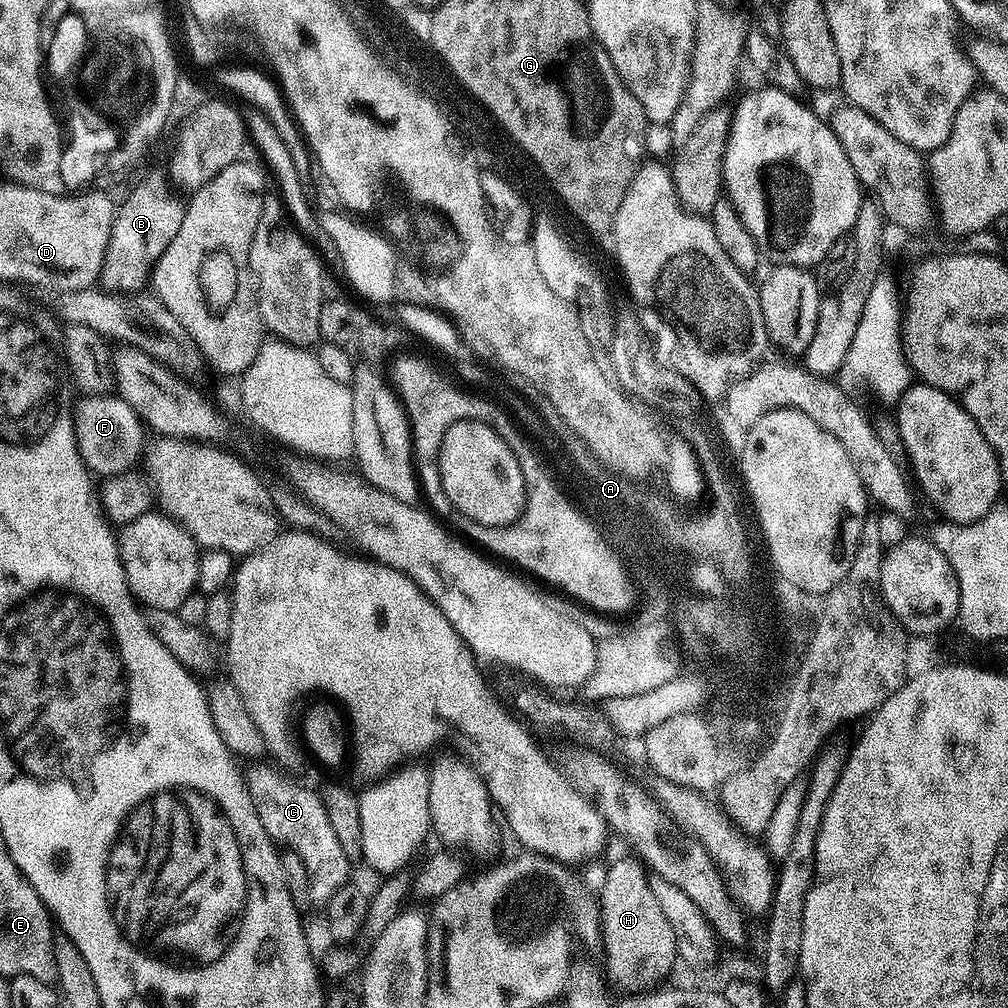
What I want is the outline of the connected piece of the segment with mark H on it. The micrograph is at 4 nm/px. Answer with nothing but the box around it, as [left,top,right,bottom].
[598,858,677,994]

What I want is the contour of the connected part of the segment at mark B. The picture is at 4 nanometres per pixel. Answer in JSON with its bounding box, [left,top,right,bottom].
[99,176,185,293]

